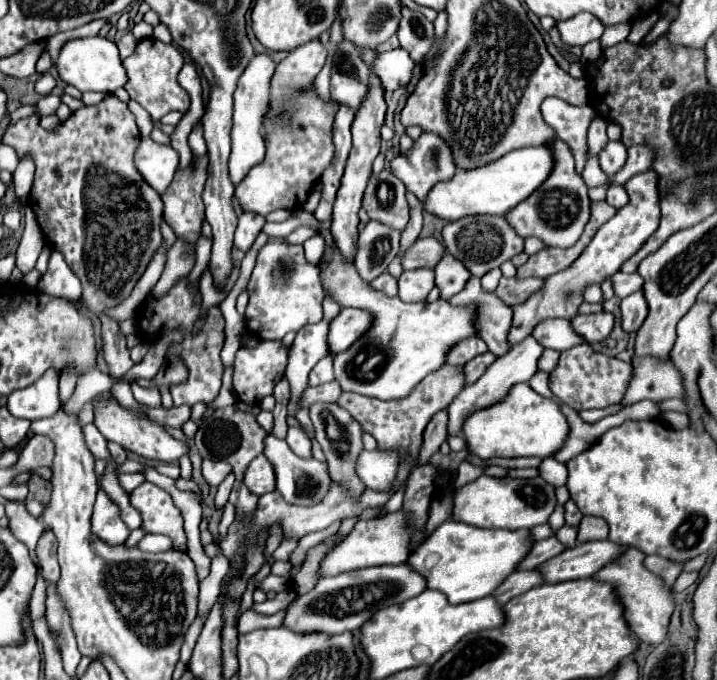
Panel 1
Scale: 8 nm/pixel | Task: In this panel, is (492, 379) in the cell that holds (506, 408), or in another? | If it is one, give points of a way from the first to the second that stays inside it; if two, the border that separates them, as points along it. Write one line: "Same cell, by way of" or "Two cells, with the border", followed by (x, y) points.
Two cells, with the border (477, 411), (490, 407), (493, 403), (498, 403), (501, 399), (505, 398), (505, 395), (508, 395), (511, 387), (524, 382)

